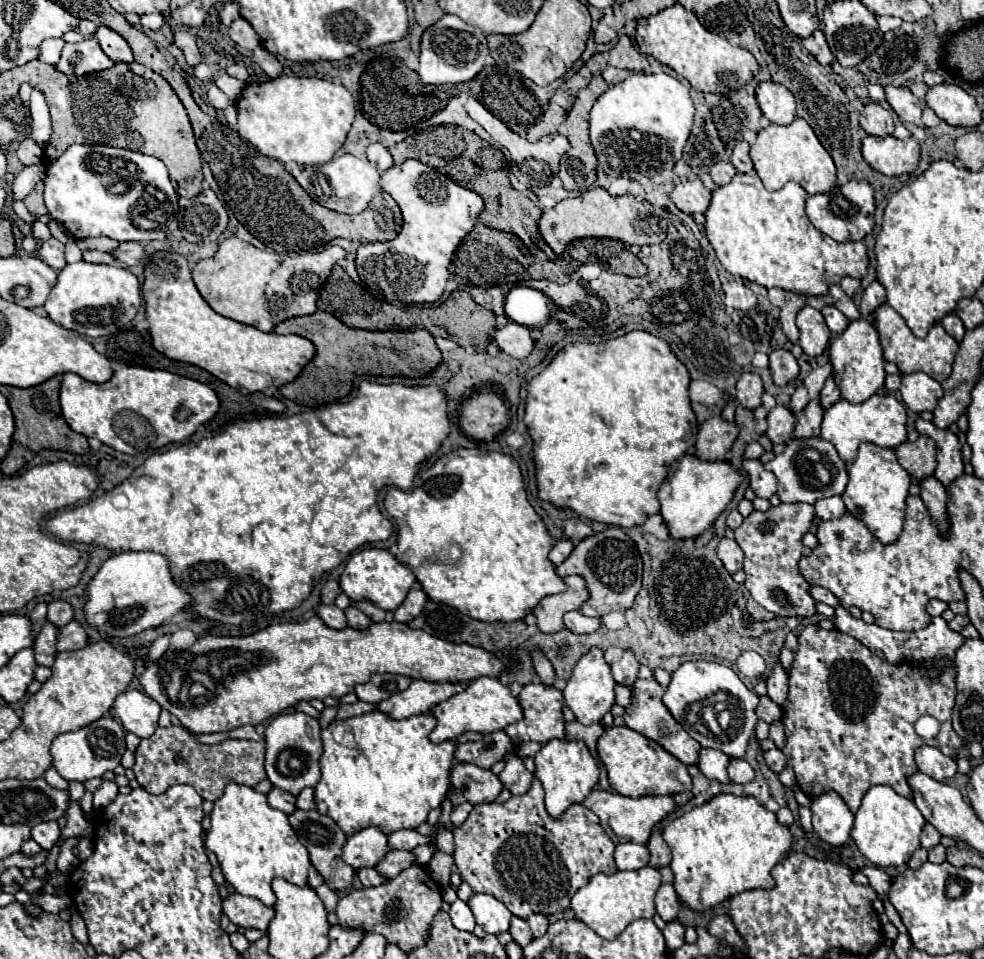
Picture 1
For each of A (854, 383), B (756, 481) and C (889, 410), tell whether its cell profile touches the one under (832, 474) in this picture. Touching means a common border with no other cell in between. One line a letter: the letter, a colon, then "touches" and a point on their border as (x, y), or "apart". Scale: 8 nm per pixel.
A: apart
B: touches (774, 476)
C: touches (834, 448)

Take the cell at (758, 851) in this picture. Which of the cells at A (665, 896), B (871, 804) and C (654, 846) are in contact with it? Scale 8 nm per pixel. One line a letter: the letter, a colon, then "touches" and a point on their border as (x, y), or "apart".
A: touches (676, 892)
B: apart
C: touches (667, 845)

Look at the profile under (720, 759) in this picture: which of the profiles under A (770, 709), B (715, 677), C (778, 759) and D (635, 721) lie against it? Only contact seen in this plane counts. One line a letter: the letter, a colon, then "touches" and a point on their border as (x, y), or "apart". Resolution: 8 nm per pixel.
A: apart
B: touches (716, 749)
C: apart
D: touches (698, 755)

